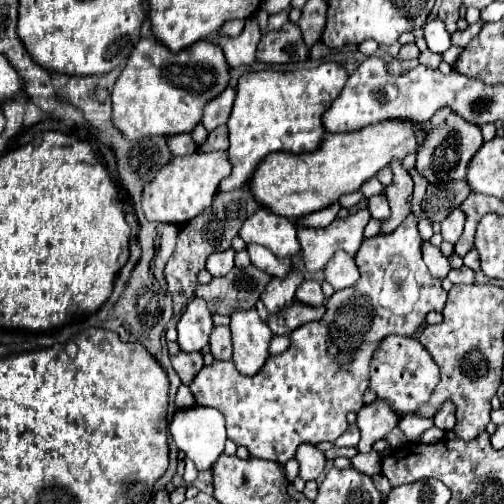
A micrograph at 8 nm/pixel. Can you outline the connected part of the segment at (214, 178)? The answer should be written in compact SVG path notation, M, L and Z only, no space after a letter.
M225 150L219 152L195 152L189 156L179 156L179 158L171 158L169 164L165 164L159 172L159 176L155 176L153 182L149 182L143 190L143 210L145 210L145 218L149 222L171 222L171 224L185 224L187 220L195 218L199 212L203 212L203 208L211 206L211 200L217 192L217 186L223 178L227 178L231 174L231 160L229 154Z

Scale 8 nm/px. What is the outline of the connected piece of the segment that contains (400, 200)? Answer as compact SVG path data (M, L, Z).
M399 160L391 162L393 170L393 184L385 188L385 196L391 208L391 216L383 220L379 234L393 232L409 214L411 214L411 200L413 200L413 180L411 176L403 170Z

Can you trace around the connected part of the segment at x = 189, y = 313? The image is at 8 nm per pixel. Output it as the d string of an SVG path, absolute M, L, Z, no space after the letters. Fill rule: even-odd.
M193 298L193 302L187 306L181 320L177 322L179 332L177 344L181 346L183 352L201 352L207 346L211 330L213 330L211 312L207 310L201 298Z

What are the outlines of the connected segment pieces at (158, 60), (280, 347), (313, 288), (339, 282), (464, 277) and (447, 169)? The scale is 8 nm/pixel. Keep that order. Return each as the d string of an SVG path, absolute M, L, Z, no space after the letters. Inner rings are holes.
M141 38L111 94L113 124L129 140L193 132L203 118L203 104L229 86L229 70L223 50L211 40L195 42L191 48L173 54L157 38Z
M273 336L271 340L271 346L269 346L269 356L275 356L275 354L281 354L289 348L289 336Z
M305 280L299 288L297 288L297 294L295 294L295 300L305 304L305 306L321 306L323 304L323 292L321 292L321 284L317 280Z
M339 250L331 256L331 260L327 262L325 270L323 270L325 280L335 288L335 290L343 290L353 286L359 280L359 270L355 264L355 258L349 256L347 252Z
M463 266L463 268L459 268L459 270L451 270L451 272L447 274L447 278L451 280L451 284L473 284L475 274L473 274L473 270L469 270L467 266Z
M439 110L435 116L427 122L427 136L425 144L417 154L417 170L429 184L439 184L447 180L463 180L467 174L467 164L473 158L473 154L481 148L483 136L477 124L463 120L453 110Z

